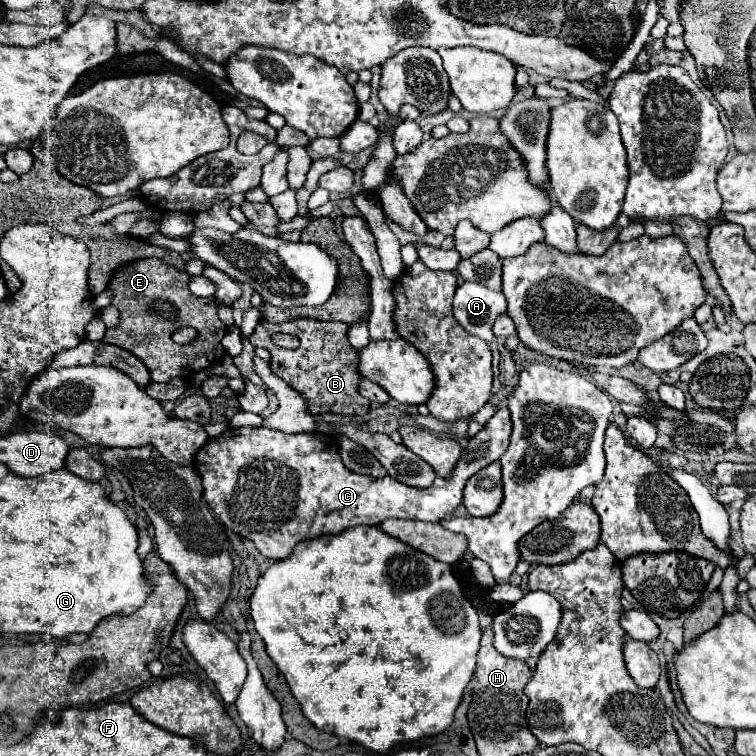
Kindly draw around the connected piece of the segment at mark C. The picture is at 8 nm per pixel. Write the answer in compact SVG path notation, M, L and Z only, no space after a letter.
M508 408L496 410L496 414L484 424L484 428L472 436L462 450L460 460L456 462L452 474L448 478L436 478L432 488L416 490L412 486L404 486L398 480L384 478L368 478L344 468L338 442L334 436L324 436L320 432L302 432L302 434L284 434L270 428L228 428L216 438L210 438L194 458L194 468L202 478L204 500L216 512L224 526L228 526L234 534L248 538L256 544L258 552L272 560L284 560L292 552L294 544L316 538L322 534L338 534L352 526L376 526L388 518L404 518L404 520L422 520L422 522L440 522L448 512L452 512L462 502L462 490L466 480L482 470L484 466L496 462L508 448L512 432L510 412Z

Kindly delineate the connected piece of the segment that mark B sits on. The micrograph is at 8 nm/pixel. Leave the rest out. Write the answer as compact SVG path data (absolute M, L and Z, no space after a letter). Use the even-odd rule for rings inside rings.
M292 318L282 324L260 322L248 340L252 342L252 346L262 346L272 354L272 360L270 360L272 372L306 400L310 414L334 412L334 414L364 416L370 410L370 400L362 398L356 392L356 384L360 382L360 374L356 372L358 352L348 344L346 330L348 330L348 326L342 322ZM276 332L298 336L300 346L296 350L284 350L284 348L274 346L270 336Z

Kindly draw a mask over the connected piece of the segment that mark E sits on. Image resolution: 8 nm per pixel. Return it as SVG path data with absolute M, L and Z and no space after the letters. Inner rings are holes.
M144 258L118 266L112 272L108 290L112 292L112 304L120 310L120 326L114 330L106 330L104 342L120 346L140 358L154 382L166 382L170 378L188 380L194 372L204 370L218 362L224 356L222 338L226 334L226 326L218 320L214 298L198 298L188 292L190 274L180 270L160 258ZM166 300L174 304L174 310L168 314L160 314L152 308L152 302ZM178 326L192 326L198 336L190 344L174 344L172 332Z

